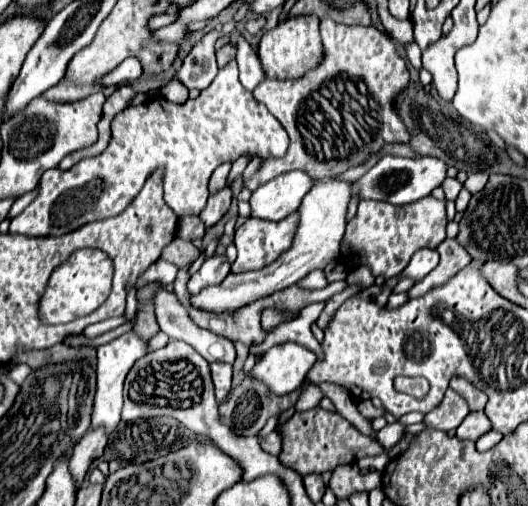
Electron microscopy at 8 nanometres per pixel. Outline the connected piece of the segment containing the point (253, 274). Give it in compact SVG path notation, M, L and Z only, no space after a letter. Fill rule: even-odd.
M329 181L329 183L315 185L305 195L303 203L297 209L299 225L297 225L291 247L287 251L283 251L277 261L273 261L271 265L267 265L263 269L245 271L245 273L237 273L237 275L229 273L221 285L203 287L197 295L191 295L189 297L191 307L201 309L201 311L209 311L209 313L229 313L229 315L233 315L241 307L245 307L245 305L249 305L257 299L263 299L271 293L277 293L277 291L281 291L289 285L295 285L307 273L315 271L315 269L323 269L325 265L335 261L339 257L339 243L343 239L343 233L345 233L345 213L347 213L347 205L349 205L349 185L351 183L345 183L345 181Z

